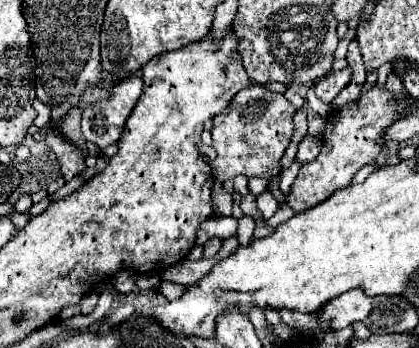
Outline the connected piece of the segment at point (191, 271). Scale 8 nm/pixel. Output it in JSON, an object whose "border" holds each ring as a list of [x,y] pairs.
{"border":[[[183,259],[175,265],[171,265],[165,273],[163,279],[173,281],[173,283],[187,283],[187,285],[195,285],[199,281],[199,277],[207,275],[207,269],[215,265],[213,259],[199,259],[199,261],[191,261],[191,259]]]}

